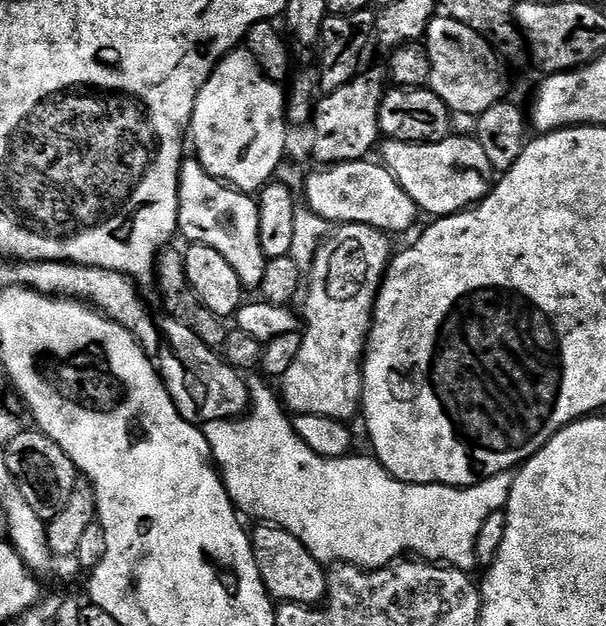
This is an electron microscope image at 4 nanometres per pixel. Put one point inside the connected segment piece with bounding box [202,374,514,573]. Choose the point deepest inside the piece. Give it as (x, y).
(350, 510)

